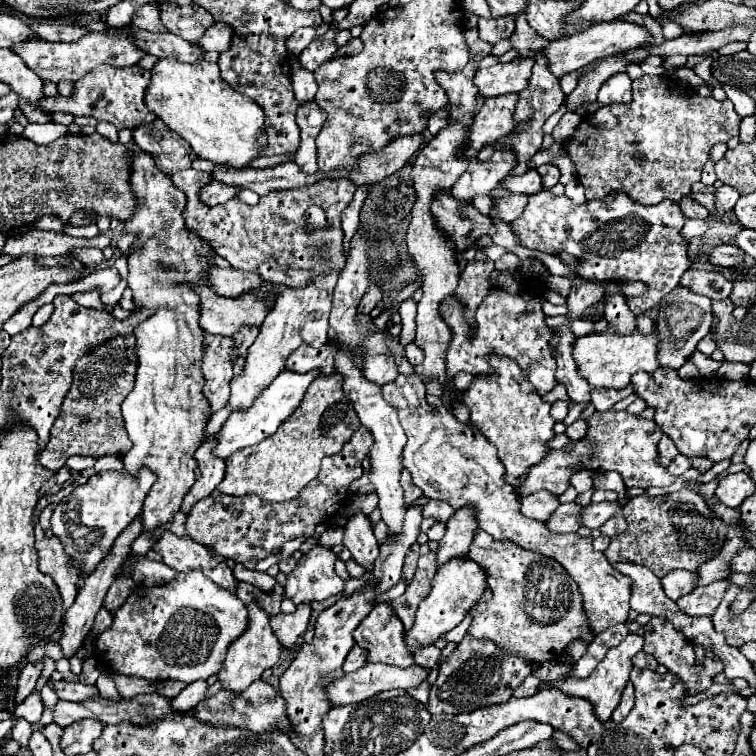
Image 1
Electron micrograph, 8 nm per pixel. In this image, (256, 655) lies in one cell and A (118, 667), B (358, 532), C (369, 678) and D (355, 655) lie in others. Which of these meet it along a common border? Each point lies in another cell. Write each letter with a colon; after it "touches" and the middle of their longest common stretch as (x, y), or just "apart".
A: touches (236, 638)
B: apart
C: apart
D: apart

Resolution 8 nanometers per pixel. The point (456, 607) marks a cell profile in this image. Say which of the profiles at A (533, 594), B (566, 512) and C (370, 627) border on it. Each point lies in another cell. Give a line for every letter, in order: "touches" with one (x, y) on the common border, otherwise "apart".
A: touches (480, 565)
B: apart
C: touches (403, 641)

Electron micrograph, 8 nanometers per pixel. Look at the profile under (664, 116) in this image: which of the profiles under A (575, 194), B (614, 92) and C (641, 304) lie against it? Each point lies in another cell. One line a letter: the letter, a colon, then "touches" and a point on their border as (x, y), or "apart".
A: touches (583, 187)
B: touches (620, 102)
C: touches (633, 200)

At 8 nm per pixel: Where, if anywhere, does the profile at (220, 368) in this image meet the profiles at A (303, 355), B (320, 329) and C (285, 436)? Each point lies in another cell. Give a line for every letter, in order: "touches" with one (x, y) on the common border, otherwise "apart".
A: apart
B: touches (229, 391)
C: apart

